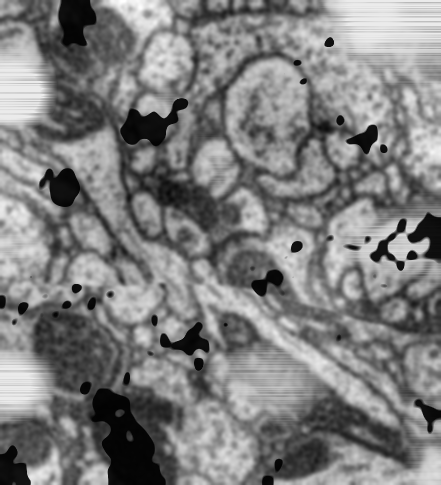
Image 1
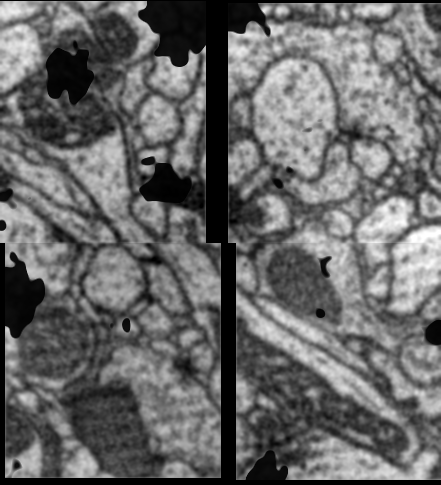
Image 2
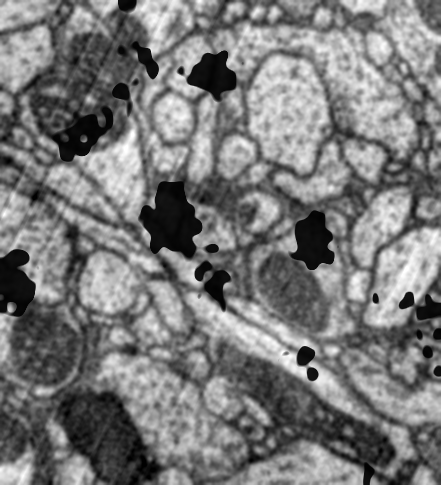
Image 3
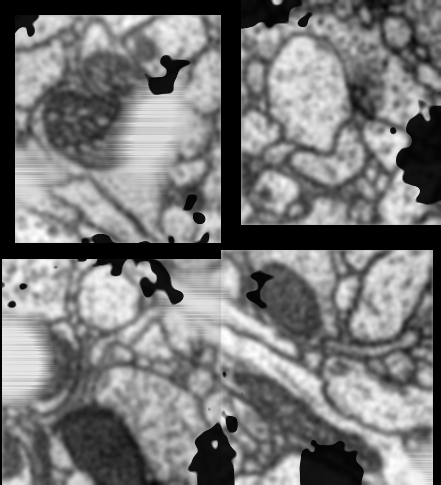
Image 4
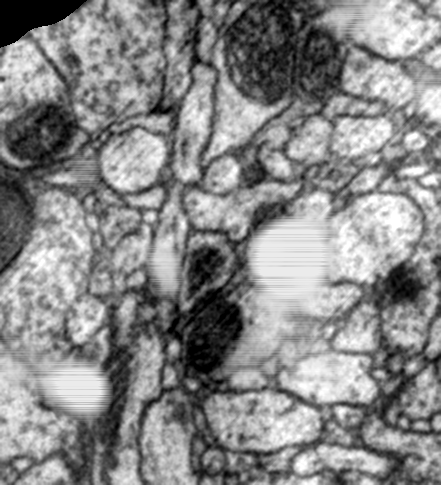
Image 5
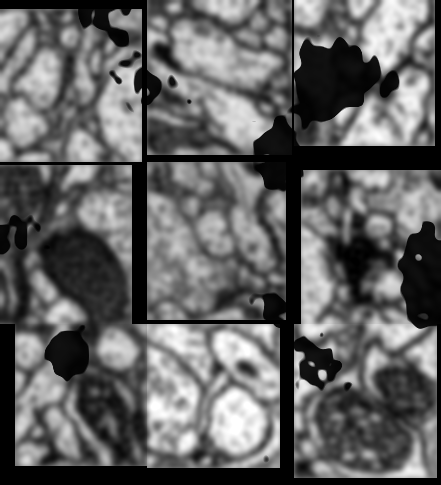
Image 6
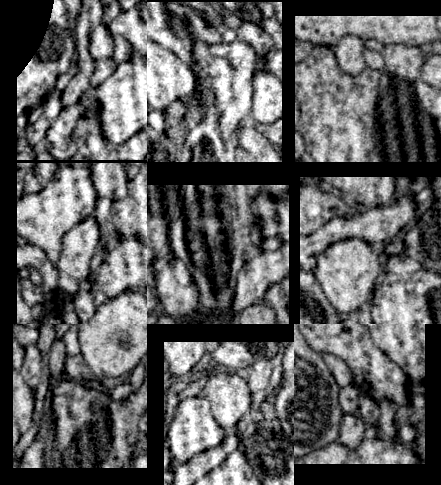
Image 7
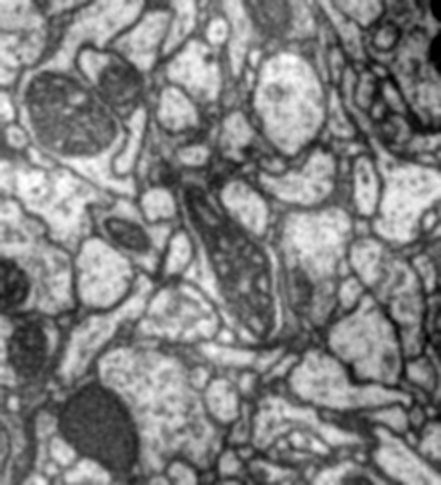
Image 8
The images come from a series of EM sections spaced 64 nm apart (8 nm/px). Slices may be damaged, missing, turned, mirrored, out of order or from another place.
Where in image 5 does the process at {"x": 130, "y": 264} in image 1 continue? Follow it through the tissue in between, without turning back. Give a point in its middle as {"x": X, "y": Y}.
{"x": 132, "y": 254}

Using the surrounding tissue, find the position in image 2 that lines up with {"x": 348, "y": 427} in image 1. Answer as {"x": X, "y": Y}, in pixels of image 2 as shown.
{"x": 343, "y": 418}

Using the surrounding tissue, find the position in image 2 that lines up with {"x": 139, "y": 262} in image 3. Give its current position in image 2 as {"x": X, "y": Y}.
{"x": 144, "y": 254}

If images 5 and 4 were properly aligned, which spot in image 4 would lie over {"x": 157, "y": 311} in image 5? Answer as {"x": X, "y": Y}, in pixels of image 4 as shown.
{"x": 241, "y": 338}

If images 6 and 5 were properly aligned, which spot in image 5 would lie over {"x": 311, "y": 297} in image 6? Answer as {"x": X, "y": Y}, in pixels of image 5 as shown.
{"x": 361, "y": 261}

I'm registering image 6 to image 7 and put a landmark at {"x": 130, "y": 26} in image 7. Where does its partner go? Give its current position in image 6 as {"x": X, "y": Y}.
{"x": 253, "y": 68}

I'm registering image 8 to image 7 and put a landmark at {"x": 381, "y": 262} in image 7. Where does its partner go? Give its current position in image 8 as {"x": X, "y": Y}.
{"x": 77, "y": 299}

